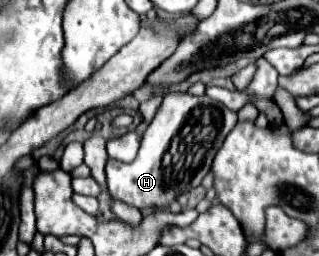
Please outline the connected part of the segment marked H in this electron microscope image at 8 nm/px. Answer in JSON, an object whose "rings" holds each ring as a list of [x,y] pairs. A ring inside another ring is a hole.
{"rings":[[[169,92],[155,118],[147,126],[137,158],[129,164],[119,160],[107,160],[107,184],[113,200],[113,212],[119,220],[139,226],[141,212],[167,210],[171,202],[181,194],[189,194],[207,176],[211,162],[221,148],[225,136],[237,122],[237,112],[229,110],[225,104],[211,100],[209,96],[191,96],[187,92]],[[129,204],[129,206],[123,206]]]}

